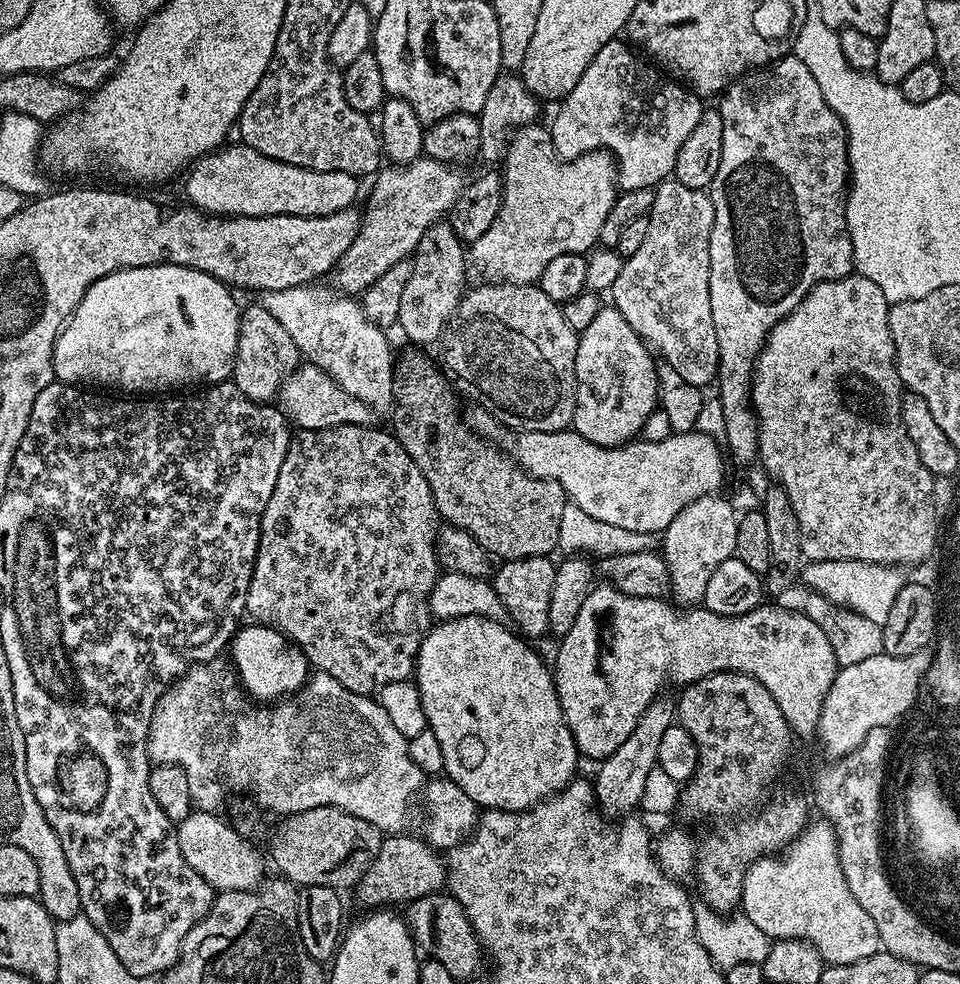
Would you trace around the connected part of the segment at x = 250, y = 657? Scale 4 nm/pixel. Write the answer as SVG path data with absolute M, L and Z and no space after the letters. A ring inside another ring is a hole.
M252 622L249 625L249 628L241 627L237 631L230 645L233 660L231 663L238 673L243 691L249 697L260 701L272 700L275 696L284 696L287 692L295 693L303 689L310 675L310 665L303 650L297 644L293 644L284 633L274 628L259 622Z

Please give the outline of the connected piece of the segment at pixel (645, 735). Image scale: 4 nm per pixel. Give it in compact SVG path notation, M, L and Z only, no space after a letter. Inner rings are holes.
M657 698L652 701L646 714L638 718L638 726L634 726L630 738L626 738L626 742L622 742L622 746L618 746L618 750L614 750L614 754L607 756L599 765L600 773L597 774L596 780L594 779L594 791L599 811L605 817L623 817L625 814L635 813L632 811L641 807L640 799L645 789L646 778L649 777L652 768L657 767L658 746L662 743L665 731L670 730L670 726L678 720L677 705L664 699Z

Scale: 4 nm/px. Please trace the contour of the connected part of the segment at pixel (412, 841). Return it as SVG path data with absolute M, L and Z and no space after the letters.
M385 835L380 841L380 849L374 858L374 862L370 862L370 866L364 872L364 876L355 885L354 893L356 892L357 898L368 907L368 910L380 910L385 906L396 906L392 904L404 906L423 896L437 895L445 887L446 872L442 867L441 861L440 864L436 861L436 856L438 856L437 849L433 848L427 839L421 838L419 835L417 835L418 837L408 835Z

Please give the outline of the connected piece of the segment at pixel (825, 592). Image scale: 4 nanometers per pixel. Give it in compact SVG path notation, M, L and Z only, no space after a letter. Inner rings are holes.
M813 560L805 563L802 569L802 584L808 587L809 593L826 598L846 610L854 610L854 614L862 614L862 618L870 618L870 622L883 626L894 607L894 598L898 598L898 590L902 590L906 582L906 576L900 572L903 571L896 566L861 560Z

